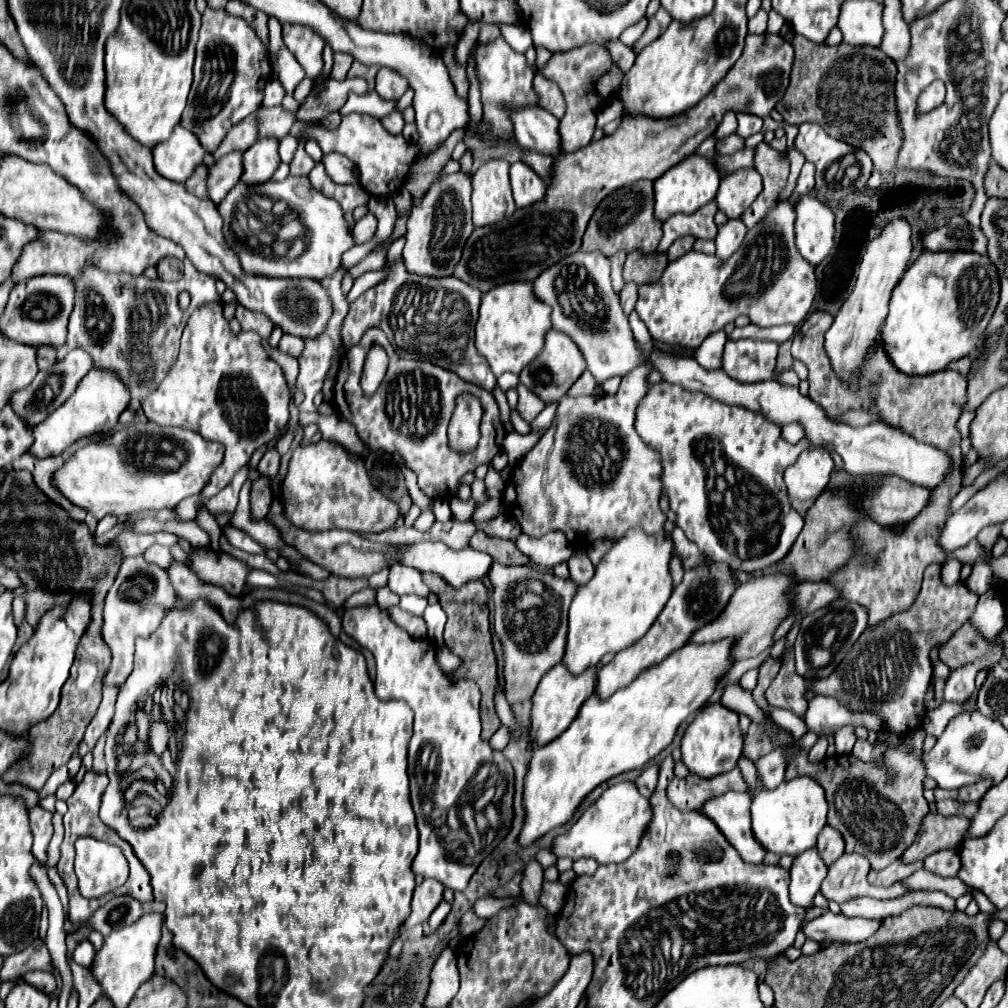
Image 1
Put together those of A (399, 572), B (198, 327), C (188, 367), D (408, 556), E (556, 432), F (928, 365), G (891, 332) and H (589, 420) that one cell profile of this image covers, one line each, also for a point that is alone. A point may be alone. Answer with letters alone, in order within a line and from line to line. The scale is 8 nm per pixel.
A
B C
D
E H
F G

